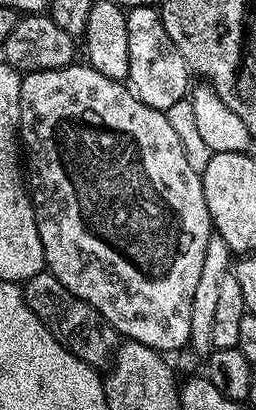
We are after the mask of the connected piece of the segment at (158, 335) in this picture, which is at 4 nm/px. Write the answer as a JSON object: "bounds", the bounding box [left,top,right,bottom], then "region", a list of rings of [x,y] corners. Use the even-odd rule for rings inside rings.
{"bounds":[18,65,212,353],"region":[[[89,65],[78,66],[61,67],[55,71],[32,71],[22,75],[18,129],[20,143],[24,148],[24,163],[28,168],[28,190],[34,200],[36,229],[40,233],[40,245],[44,245],[46,267],[50,274],[56,277],[56,281],[64,285],[64,289],[68,289],[73,295],[92,305],[92,309],[99,311],[119,336],[135,343],[143,343],[163,353],[178,351],[182,346],[185,348],[190,341],[192,297],[196,293],[196,285],[200,282],[204,249],[208,249],[212,234],[201,174],[192,169],[192,165],[188,165],[188,157],[184,157],[184,145],[180,145],[180,137],[176,137],[172,125],[168,125],[168,117],[164,111],[149,107],[125,82],[104,77],[104,73],[96,73],[96,69]]]}

